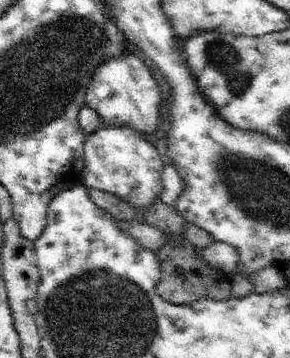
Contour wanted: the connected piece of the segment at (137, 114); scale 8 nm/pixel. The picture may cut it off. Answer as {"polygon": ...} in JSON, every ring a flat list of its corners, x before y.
{"polygon":[[125,52,120,57,109,59,98,66,84,98,85,106,91,107,98,114,103,126,131,127,148,138,157,132,157,126,161,122,161,90,157,83,158,78,158,74,149,62,140,59,136,54]]}

